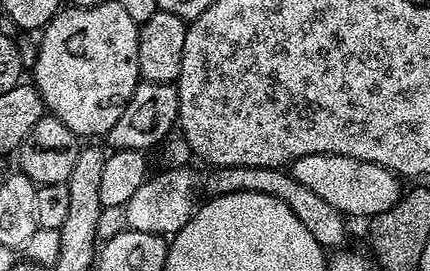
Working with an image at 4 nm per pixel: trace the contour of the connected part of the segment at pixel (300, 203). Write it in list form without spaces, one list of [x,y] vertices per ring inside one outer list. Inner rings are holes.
[[[226,165],[214,168],[212,172],[213,174],[206,181],[204,178],[203,181],[203,189],[205,187],[209,197],[218,197],[228,193],[266,193],[287,203],[287,207],[291,207],[291,211],[295,211],[295,215],[299,215],[299,223],[303,223],[303,227],[307,227],[307,231],[311,231],[311,235],[315,235],[315,239],[326,250],[333,251],[346,244],[344,241],[347,221],[342,213],[335,207],[331,207],[331,203],[327,203],[322,197],[315,195],[315,191],[311,191],[311,187],[305,187],[299,183],[293,174],[284,168]]]

